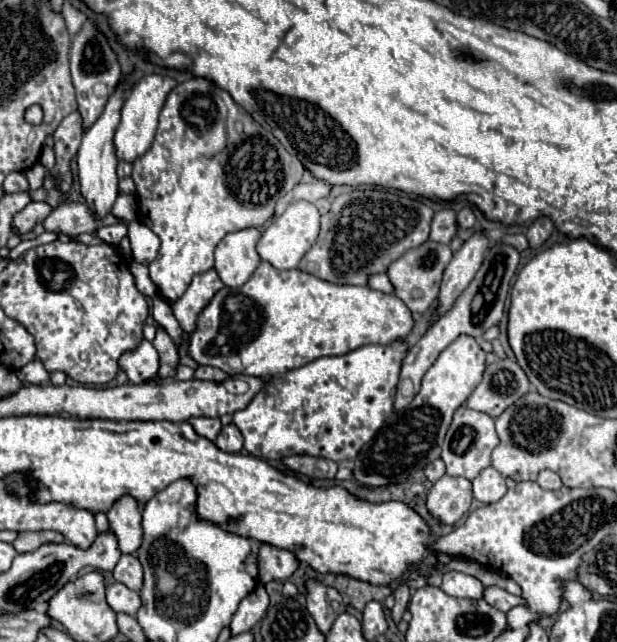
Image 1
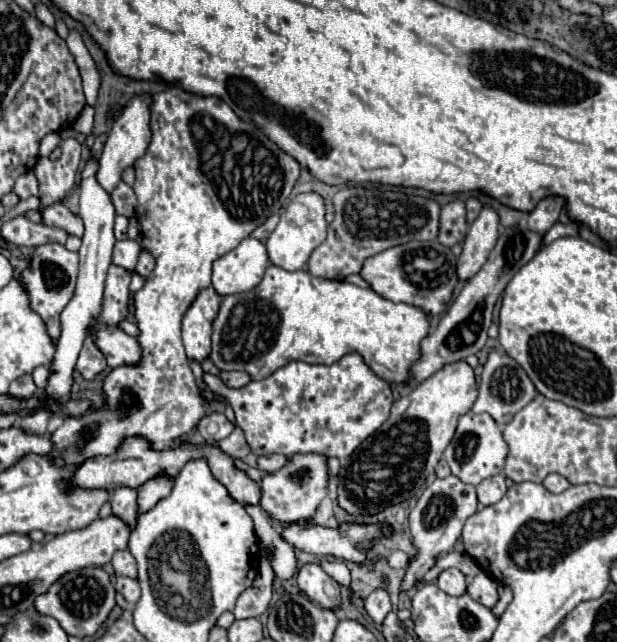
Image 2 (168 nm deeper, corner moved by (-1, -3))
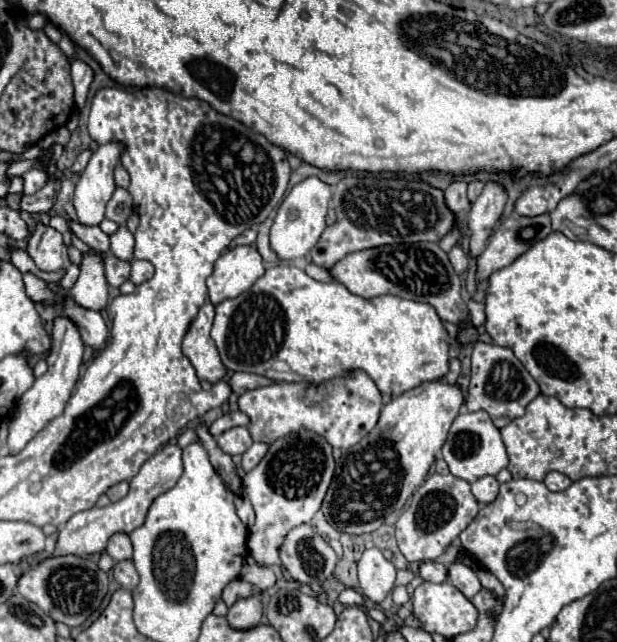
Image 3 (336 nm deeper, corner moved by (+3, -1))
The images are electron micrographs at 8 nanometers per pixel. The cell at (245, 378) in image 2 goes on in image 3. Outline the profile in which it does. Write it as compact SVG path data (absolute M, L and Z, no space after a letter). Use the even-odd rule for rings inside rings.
M234 373L230 377L230 385L232 385L236 395L242 395L246 391L252 391L252 389L258 389L258 387L266 387L266 385L272 385L272 383L274 383L272 379L260 377L260 375L254 375L254 373Z

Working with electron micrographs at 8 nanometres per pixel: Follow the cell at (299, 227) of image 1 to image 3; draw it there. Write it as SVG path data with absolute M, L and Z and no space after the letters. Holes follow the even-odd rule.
M308 177L308 179L300 181L288 193L288 197L280 205L274 225L270 229L270 245L278 253L278 257L292 261L292 259L300 259L300 257L308 255L308 251L316 245L316 241L320 239L320 235L326 227L326 213L328 213L330 199L332 199L332 187L324 181L320 181L318 177ZM296 203L300 203L300 213L294 213L294 211L298 211ZM290 213L294 213L292 219L290 219Z

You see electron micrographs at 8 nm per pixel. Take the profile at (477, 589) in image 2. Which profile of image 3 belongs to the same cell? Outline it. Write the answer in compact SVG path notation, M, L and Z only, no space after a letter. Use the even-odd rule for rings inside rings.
M454 561L448 567L448 579L468 599L472 599L482 589L476 573L470 567L466 567L464 563L460 563L460 561Z

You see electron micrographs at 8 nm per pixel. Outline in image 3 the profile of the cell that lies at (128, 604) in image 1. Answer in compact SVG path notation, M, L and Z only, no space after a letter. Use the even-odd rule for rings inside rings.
M126 559L126 561L118 561L114 565L114 579L128 591L132 591L136 585L138 585L138 573L136 573L136 567L134 567L134 561L132 559Z

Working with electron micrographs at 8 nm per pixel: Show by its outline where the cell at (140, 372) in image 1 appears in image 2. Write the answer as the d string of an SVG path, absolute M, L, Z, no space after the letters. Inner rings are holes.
M94 325L94 335L96 335L96 345L104 353L110 369L138 365L142 361L142 347L138 339L126 335L122 329Z

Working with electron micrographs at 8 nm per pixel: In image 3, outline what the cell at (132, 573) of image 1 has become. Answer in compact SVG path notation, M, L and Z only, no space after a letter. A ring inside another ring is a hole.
M116 533L108 539L106 545L106 553L114 559L114 561L124 561L132 557L132 543L130 537L126 533Z

